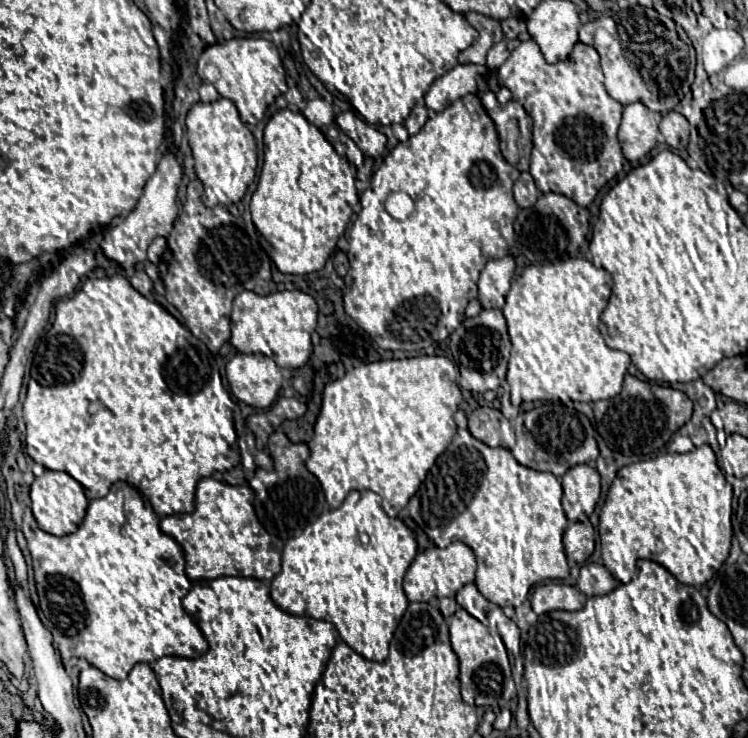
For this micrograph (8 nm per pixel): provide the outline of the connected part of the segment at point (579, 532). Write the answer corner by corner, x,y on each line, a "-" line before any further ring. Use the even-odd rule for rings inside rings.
570,523
568,529
564,531
564,549
572,561
576,561
578,565
584,565
586,559
594,551
594,529
592,529
592,525

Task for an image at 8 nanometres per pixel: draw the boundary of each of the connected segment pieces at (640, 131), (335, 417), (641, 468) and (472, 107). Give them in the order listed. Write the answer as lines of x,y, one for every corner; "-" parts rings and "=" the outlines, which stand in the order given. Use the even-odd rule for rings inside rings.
632,103
624,107
620,123
620,145
624,157
634,163
644,159
656,145
658,137
658,117
654,111
642,103
=
412,357
412,359
402,359
402,361
392,359
392,361
376,361
376,363
366,363
362,367
356,367
352,371
348,371
342,379
336,379
324,387
324,401
322,401
322,409
320,409
320,415
318,415
318,421
314,427
314,449
308,457
308,471
318,477
330,509
338,509
338,505
342,505
344,497
350,491
370,489
382,497
382,507
388,513
388,517
398,517
398,513
408,505
410,497
414,497
414,493
418,491
418,485
426,479
426,473
434,465
436,457
450,445
450,441
456,433
454,413
458,409
458,403
462,401
462,393
460,393
460,387
452,381
454,373
456,373
456,367
446,357
=
710,445
690,453
666,453
622,467
600,513
601,557
620,583
628,583
638,559
656,561
684,585
704,585
728,559
732,541
732,485
716,465
=
466,95
466,97
458,99
454,105
446,107
444,111
432,113
418,135
410,137
406,143
400,143
390,151
390,155
384,159
380,169
374,173
370,187
362,193
362,197
360,197
362,211
358,213
352,227
348,229
348,241
350,241
350,249
347,252
349,269
346,277
344,277
344,283
346,283
344,309
358,323
358,327
362,327
378,343
378,347
392,349
392,351
420,351
420,349
424,351
424,349
430,349
434,343
444,341
464,321
464,311
468,307
468,301
478,297
478,275
480,275
482,267
486,265
486,261
490,257
502,257
502,255
510,253
510,249
515,245
515,231
512,229
512,223
514,223
520,207
516,205
516,201
512,197
512,185
518,179
518,175
520,175
520,171
514,169
510,163
506,163
506,159
502,157
500,147
498,147
498,133
496,133
494,121
488,117
486,109
482,107
482,103
476,95
-
394,191
404,191
414,199
416,211
412,211
412,215
406,217
406,221
398,221
398,219
390,217
384,209
386,197

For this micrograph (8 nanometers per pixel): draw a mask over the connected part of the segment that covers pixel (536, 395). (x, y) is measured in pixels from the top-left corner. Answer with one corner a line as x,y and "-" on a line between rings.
586,259
530,265
512,281
502,309
512,341
506,377
512,405
558,400
562,393
572,402
594,403
620,393
630,355
610,349
598,329
598,317
612,293
610,285
610,273

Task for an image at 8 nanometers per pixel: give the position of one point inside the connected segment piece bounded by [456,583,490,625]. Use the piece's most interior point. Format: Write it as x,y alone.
469,597

